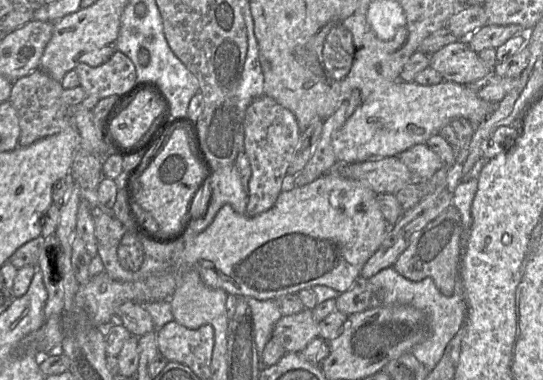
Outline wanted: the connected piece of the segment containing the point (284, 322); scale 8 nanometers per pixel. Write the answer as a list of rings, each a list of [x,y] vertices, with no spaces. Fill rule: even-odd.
[[[303,308],[300,312],[282,315],[275,323],[273,332],[280,338],[285,352],[301,353],[318,335],[318,322],[311,309]]]

